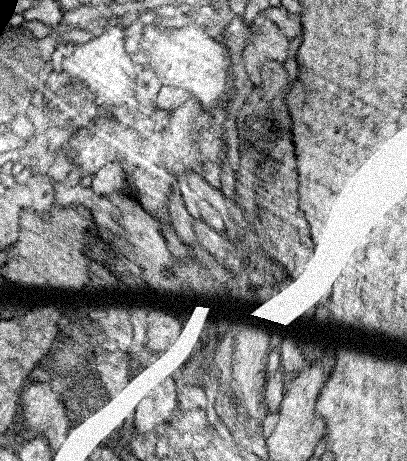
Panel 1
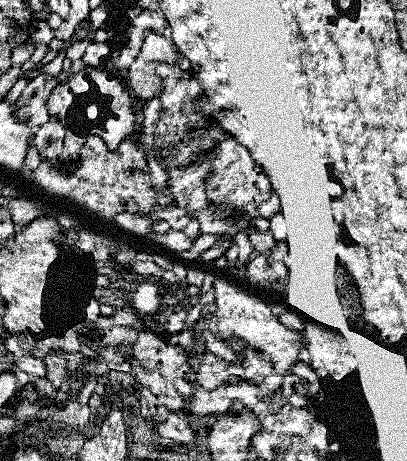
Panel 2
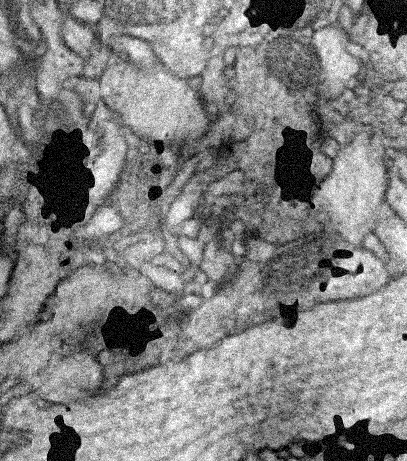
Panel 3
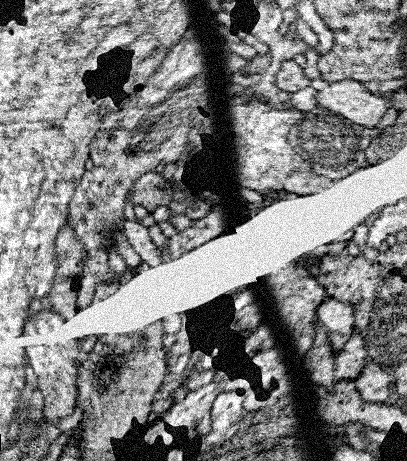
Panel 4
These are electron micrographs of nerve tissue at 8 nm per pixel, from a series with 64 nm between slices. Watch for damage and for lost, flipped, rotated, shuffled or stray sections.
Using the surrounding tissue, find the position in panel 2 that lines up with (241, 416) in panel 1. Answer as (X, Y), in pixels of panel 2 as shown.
(271, 355)

